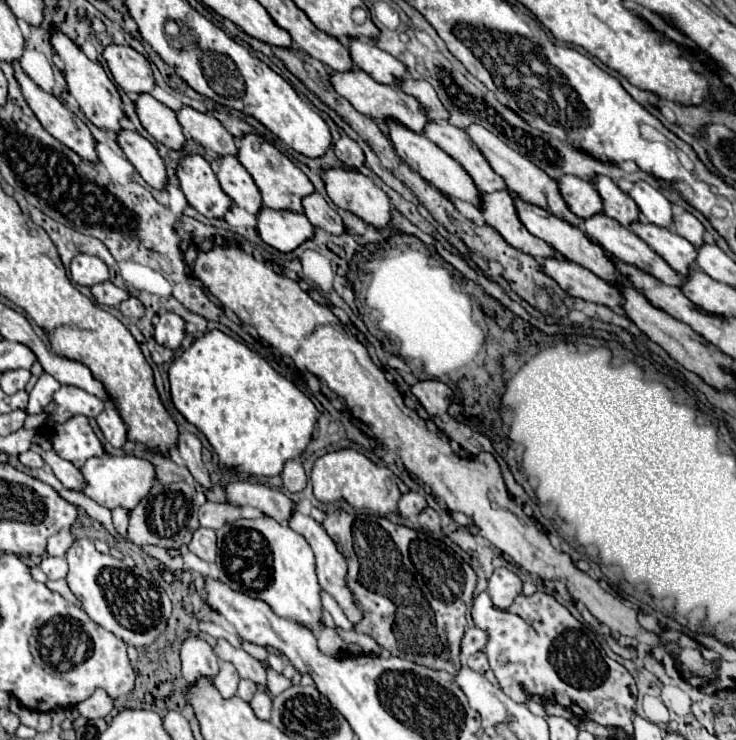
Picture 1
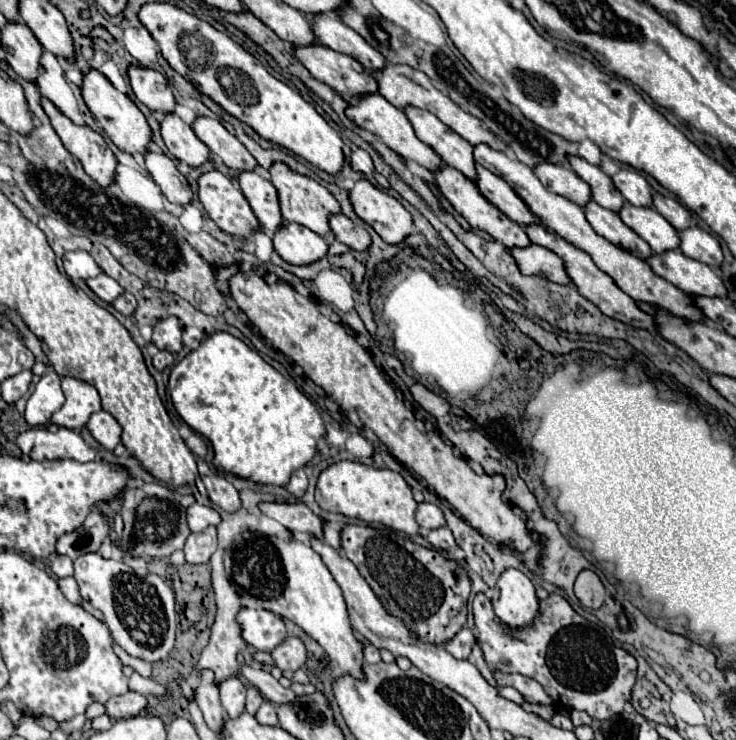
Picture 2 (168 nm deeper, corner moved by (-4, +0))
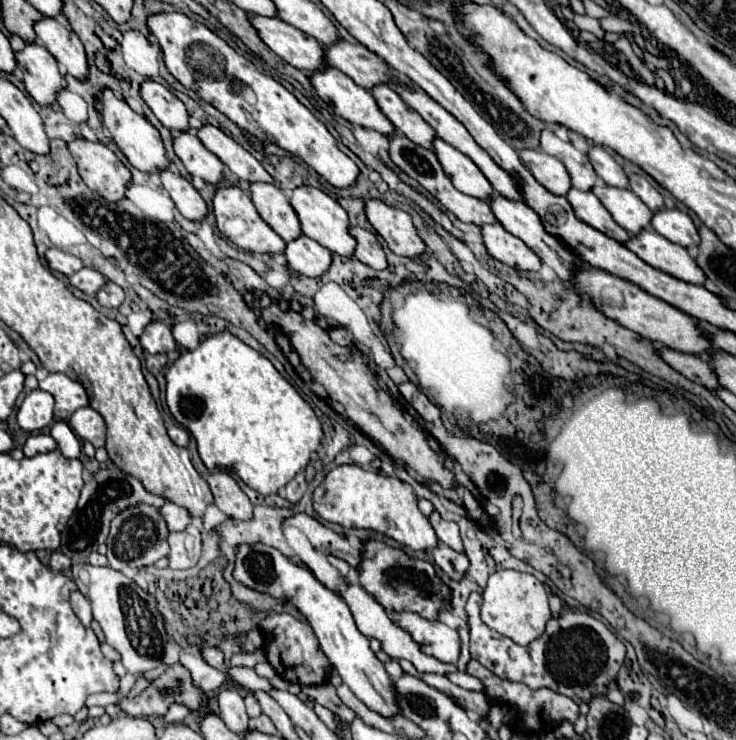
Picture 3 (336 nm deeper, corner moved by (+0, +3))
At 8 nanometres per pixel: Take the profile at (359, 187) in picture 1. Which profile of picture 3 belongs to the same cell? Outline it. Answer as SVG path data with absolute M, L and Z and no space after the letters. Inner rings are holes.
M367 199L365 215L393 253L403 257L419 257L425 251L425 243L419 239L407 211L391 207L381 199Z

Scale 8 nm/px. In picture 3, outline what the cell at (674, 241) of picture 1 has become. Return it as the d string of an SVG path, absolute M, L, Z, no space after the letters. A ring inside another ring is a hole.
M597 183L593 187L593 193L613 215L615 223L621 225L627 233L633 235L649 227L649 221L653 219L653 211L631 189L617 189Z

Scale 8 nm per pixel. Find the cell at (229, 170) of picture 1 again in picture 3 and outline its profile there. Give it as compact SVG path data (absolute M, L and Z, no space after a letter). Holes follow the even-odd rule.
M251 183L251 201L261 219L283 239L293 241L301 235L301 227L289 199L271 183Z

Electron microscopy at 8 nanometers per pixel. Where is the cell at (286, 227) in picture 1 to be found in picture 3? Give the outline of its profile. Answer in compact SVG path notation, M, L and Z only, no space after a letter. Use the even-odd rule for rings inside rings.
M299 235L297 239L289 241L285 247L285 259L289 269L297 271L305 277L319 277L331 265L331 253L311 237Z

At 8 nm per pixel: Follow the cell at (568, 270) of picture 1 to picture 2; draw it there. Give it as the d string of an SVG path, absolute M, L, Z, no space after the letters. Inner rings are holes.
M529 244L525 248L507 248L507 252L513 256L513 260L517 260L517 266L523 274L543 276L557 284L571 284L561 258L547 248Z

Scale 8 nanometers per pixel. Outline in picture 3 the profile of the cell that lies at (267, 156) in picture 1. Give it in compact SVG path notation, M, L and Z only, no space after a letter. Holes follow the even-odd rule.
M301 185L301 187L295 187L295 193L291 193L289 203L291 203L293 211L299 217L303 235L315 239L317 243L321 243L323 247L327 247L331 253L337 253L337 255L343 255L343 257L351 257L353 255L355 241L349 235L349 219L347 219L345 209L335 199L331 199L329 195L325 195L317 187Z

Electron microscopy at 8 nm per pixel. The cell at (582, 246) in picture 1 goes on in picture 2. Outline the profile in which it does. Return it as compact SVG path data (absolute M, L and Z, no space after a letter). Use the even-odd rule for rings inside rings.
M477 164L477 178L473 180L473 184L493 206L497 206L513 222L541 224L541 220L537 220L537 216L533 216L533 212L529 212L529 208L525 208L525 202L513 192L513 188L509 188L509 184L505 180L501 180L487 168L481 168L481 164Z

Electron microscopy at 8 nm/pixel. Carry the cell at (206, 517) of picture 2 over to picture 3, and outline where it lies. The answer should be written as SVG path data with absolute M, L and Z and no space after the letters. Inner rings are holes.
M165 503L161 507L161 515L165 517L169 531L185 531L185 527L193 521L189 511L185 507L179 507L175 503Z

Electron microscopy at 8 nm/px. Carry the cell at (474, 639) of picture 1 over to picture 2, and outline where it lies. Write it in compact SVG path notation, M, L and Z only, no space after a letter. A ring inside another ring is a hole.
M461 628L451 640L447 640L445 650L453 654L457 660L465 660L471 654L473 644L475 644L475 636L467 628Z

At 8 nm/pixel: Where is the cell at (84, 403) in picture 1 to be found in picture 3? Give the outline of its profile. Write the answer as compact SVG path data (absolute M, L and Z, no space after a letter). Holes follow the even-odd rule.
M51 373L47 379L39 381L39 387L55 397L55 417L61 421L67 421L79 407L89 405L85 387L63 373Z

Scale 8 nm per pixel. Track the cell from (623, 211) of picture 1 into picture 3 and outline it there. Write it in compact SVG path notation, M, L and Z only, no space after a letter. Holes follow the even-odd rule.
M547 131L541 133L541 149L553 157L557 157L569 171L571 183L575 189L591 191L597 183L597 173L589 161L589 157L581 151L577 151L571 143L561 141L555 133Z

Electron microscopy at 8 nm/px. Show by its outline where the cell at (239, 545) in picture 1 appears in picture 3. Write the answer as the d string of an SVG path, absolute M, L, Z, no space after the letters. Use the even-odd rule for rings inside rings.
M253 543L253 545L237 545L237 557L235 557L235 569L233 579L257 593L267 593L275 599L289 601L313 627L319 647L325 653L325 657L331 661L331 665L337 669L339 677L345 685L373 711L379 711L381 715L393 715L397 713L395 705L395 693L391 685L391 677L387 675L381 661L377 661L375 653L369 649L369 639L361 635L355 627L351 609L343 601L339 593L323 585L311 569L305 565L293 563L289 557L285 557L275 547L269 547L265 543Z

